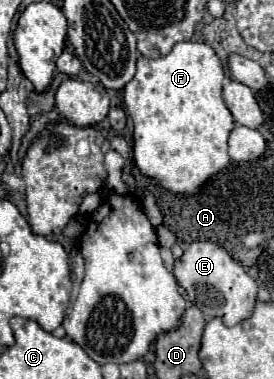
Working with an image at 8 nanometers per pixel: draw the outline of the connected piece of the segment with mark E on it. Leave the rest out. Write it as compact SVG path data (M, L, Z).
M195 240L187 244L181 258L173 262L173 276L185 290L189 304L201 308L207 320L219 316L225 326L235 326L249 316L257 300L257 282L245 272L243 264L211 240Z

